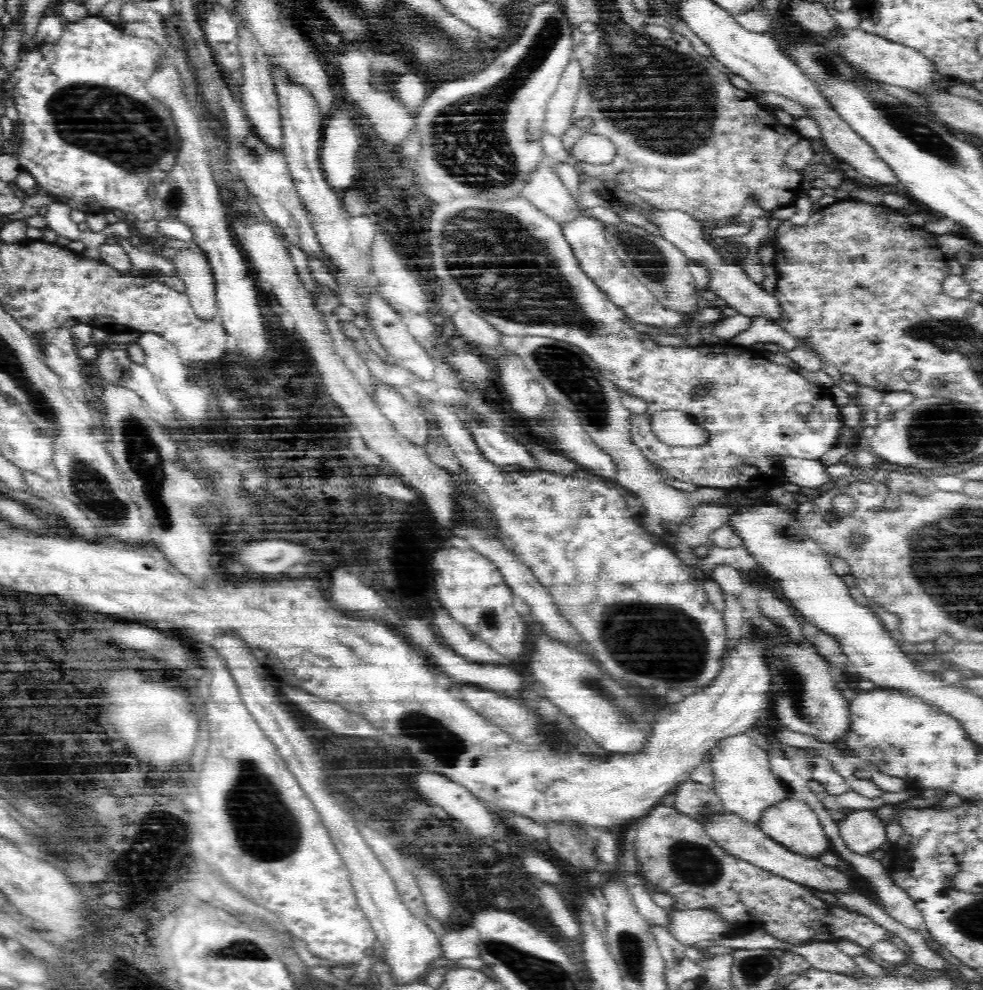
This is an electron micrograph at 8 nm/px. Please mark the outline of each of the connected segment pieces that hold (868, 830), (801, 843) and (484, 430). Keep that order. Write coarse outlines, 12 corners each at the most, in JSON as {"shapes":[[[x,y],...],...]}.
{"shapes":[[[852,808],[839,834],[854,853],[887,846],[874,808]],[[788,799],[759,827],[794,854],[819,859],[833,852],[818,816]],[[473,422],[470,433],[486,460],[516,464],[526,476],[544,472],[521,442],[498,427]]]}

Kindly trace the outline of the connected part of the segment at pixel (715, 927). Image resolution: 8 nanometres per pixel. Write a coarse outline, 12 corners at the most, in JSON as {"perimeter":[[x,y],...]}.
{"perimeter":[[677,912],[671,933],[683,944],[717,943],[724,925],[710,912]]}

